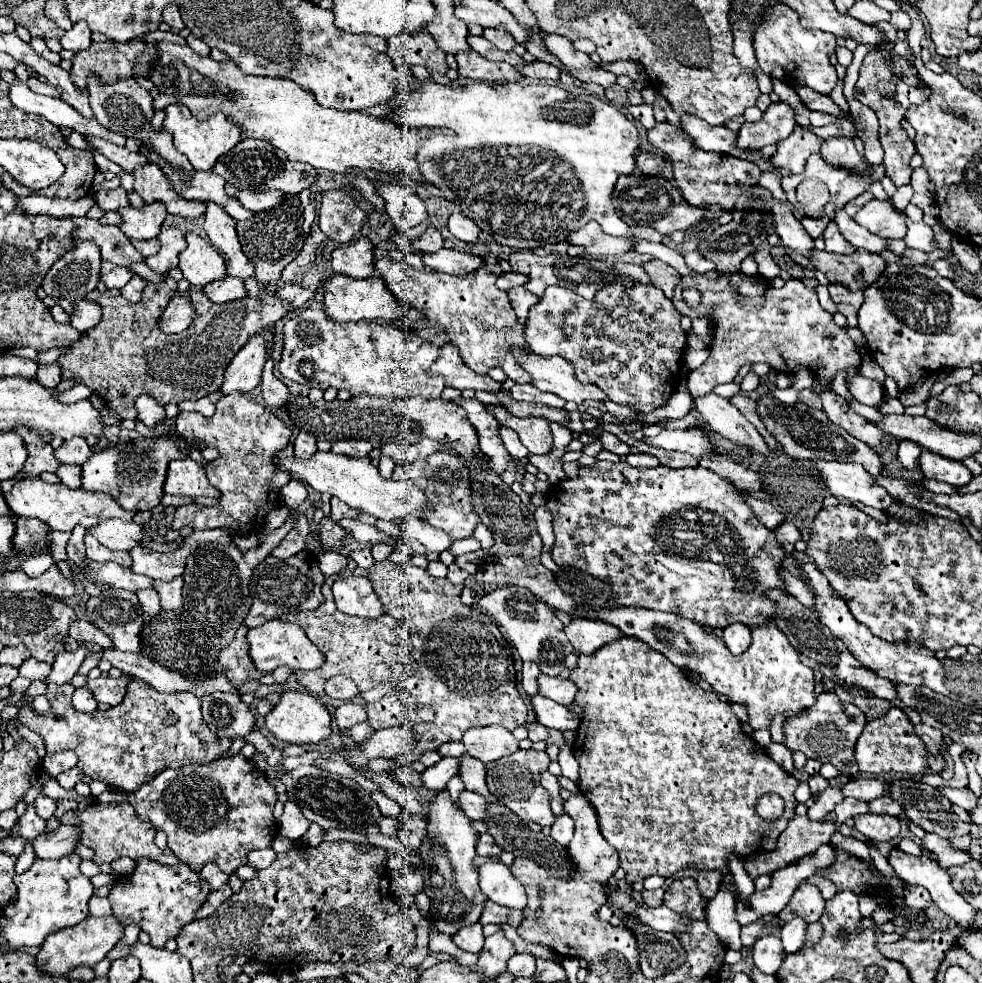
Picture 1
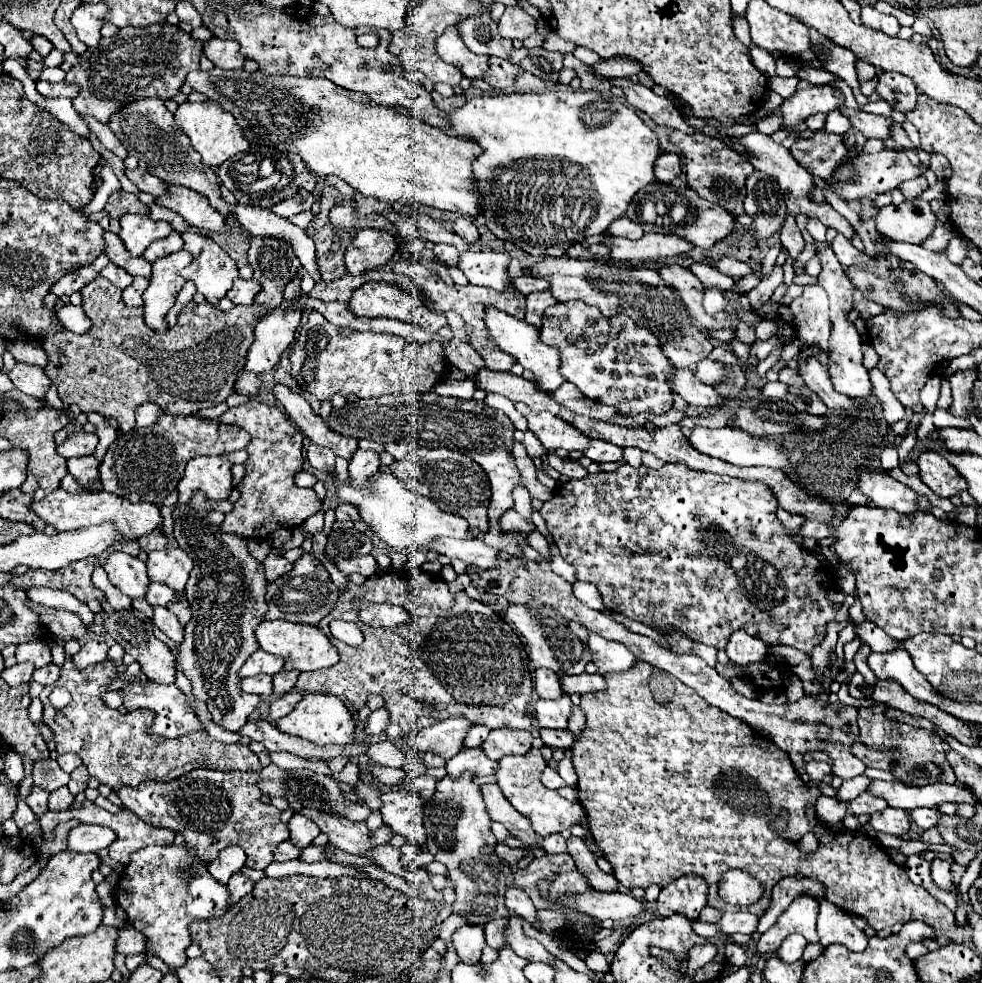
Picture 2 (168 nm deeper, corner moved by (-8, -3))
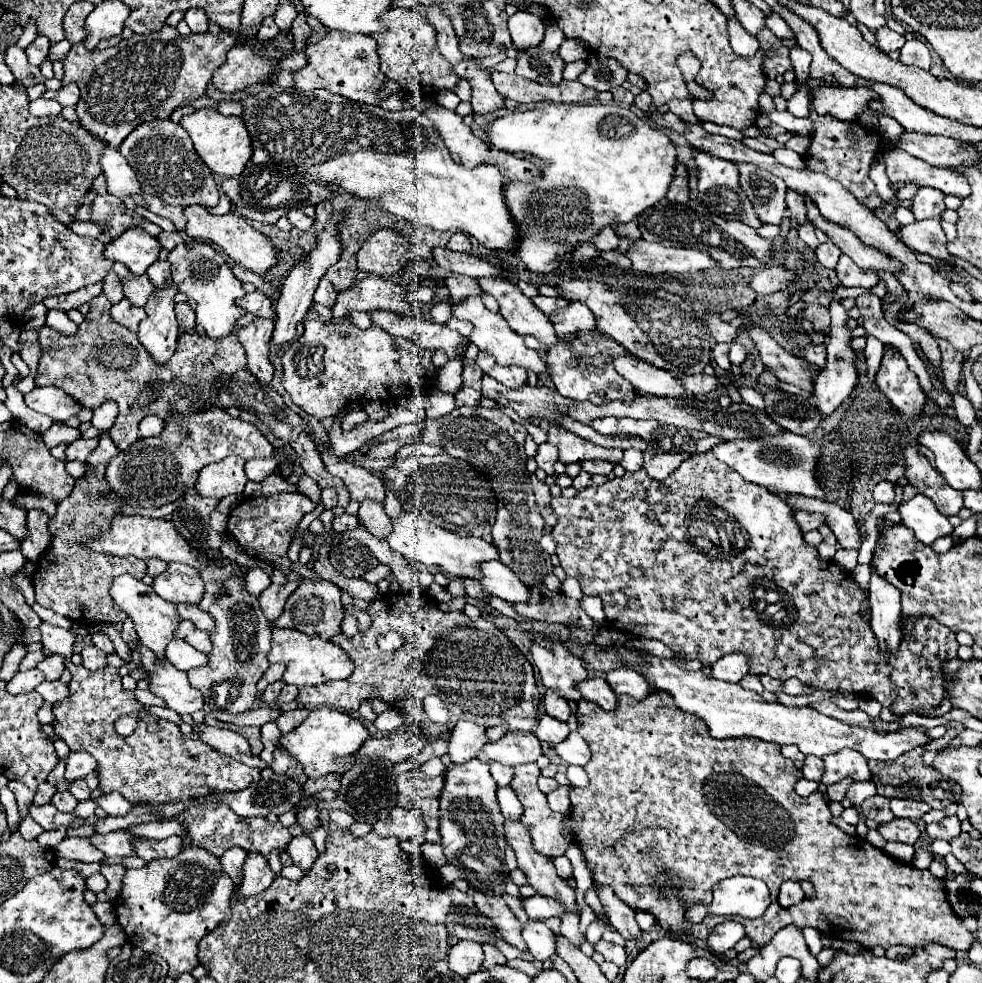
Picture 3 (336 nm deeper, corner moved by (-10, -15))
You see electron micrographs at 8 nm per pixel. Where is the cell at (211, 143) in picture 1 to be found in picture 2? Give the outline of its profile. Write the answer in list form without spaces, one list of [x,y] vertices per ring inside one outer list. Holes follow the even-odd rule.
[[[186,101],[176,109],[174,121],[190,137],[194,149],[202,155],[204,165],[218,167],[224,161],[228,161],[232,155],[236,155],[240,151],[248,151],[248,147],[250,147],[250,143],[244,137],[244,131],[238,127],[232,113],[224,111],[218,103],[212,103],[212,101],[190,103],[190,101]]]

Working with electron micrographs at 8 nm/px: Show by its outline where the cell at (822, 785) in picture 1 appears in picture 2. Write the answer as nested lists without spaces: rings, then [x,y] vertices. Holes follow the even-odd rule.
[[[808,761],[806,763],[806,773],[810,775],[812,781],[822,781],[824,775],[830,775],[832,769],[828,763],[818,763],[818,761]]]

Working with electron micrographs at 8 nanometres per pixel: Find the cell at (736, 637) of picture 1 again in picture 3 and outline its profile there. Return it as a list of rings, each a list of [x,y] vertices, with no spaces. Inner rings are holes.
[[[740,653],[724,655],[712,665],[714,679],[724,679],[728,683],[740,683],[740,679],[746,677],[748,673],[750,673],[750,659],[748,655],[740,655]]]

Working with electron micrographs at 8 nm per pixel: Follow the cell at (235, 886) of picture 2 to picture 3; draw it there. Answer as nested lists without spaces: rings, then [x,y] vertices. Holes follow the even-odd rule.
[[[248,853],[248,859],[244,863],[244,881],[238,889],[238,895],[244,895],[244,897],[258,895],[264,889],[268,889],[272,881],[274,881],[274,873],[270,871],[268,861],[262,855]]]

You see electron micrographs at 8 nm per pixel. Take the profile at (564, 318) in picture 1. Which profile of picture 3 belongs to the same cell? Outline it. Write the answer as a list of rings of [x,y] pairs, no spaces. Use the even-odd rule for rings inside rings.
[[[580,331],[574,333],[570,339],[564,339],[560,345],[558,343],[552,345],[546,351],[546,363],[550,367],[550,377],[562,397],[600,405],[608,401],[632,399],[632,395],[636,395],[632,383],[628,383],[614,369],[614,359],[618,359],[620,355],[632,357],[630,353],[624,351],[624,347],[620,347],[620,343],[608,339],[608,335],[602,335],[598,331]]]

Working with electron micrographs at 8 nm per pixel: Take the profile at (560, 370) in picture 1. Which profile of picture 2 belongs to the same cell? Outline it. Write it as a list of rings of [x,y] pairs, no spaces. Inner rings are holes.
[[[486,307],[486,327],[488,327],[488,333],[490,337],[494,339],[494,343],[510,353],[512,357],[518,359],[518,363],[524,367],[524,369],[530,369],[534,375],[536,375],[536,383],[544,389],[544,391],[556,391],[564,381],[562,381],[562,375],[558,375],[558,363],[560,363],[560,355],[558,355],[558,349],[556,347],[548,347],[544,345],[542,341],[538,341],[538,329],[528,325],[526,321],[520,321],[496,307]]]

